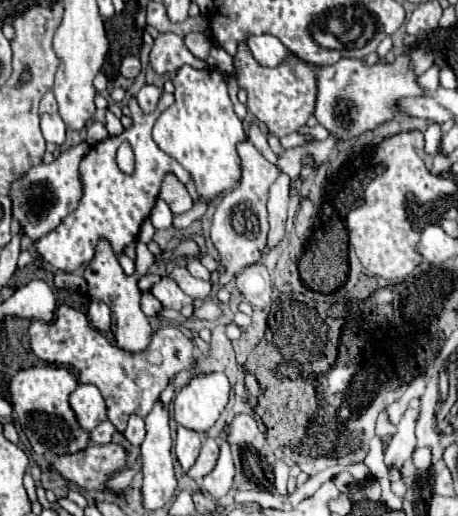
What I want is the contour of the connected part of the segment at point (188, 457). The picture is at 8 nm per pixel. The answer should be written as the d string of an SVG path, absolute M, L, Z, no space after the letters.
M178 426L178 436L176 436L176 458L182 466L184 472L188 472L192 468L192 464L198 458L202 446L202 436L196 434L194 430L184 430L182 426Z

